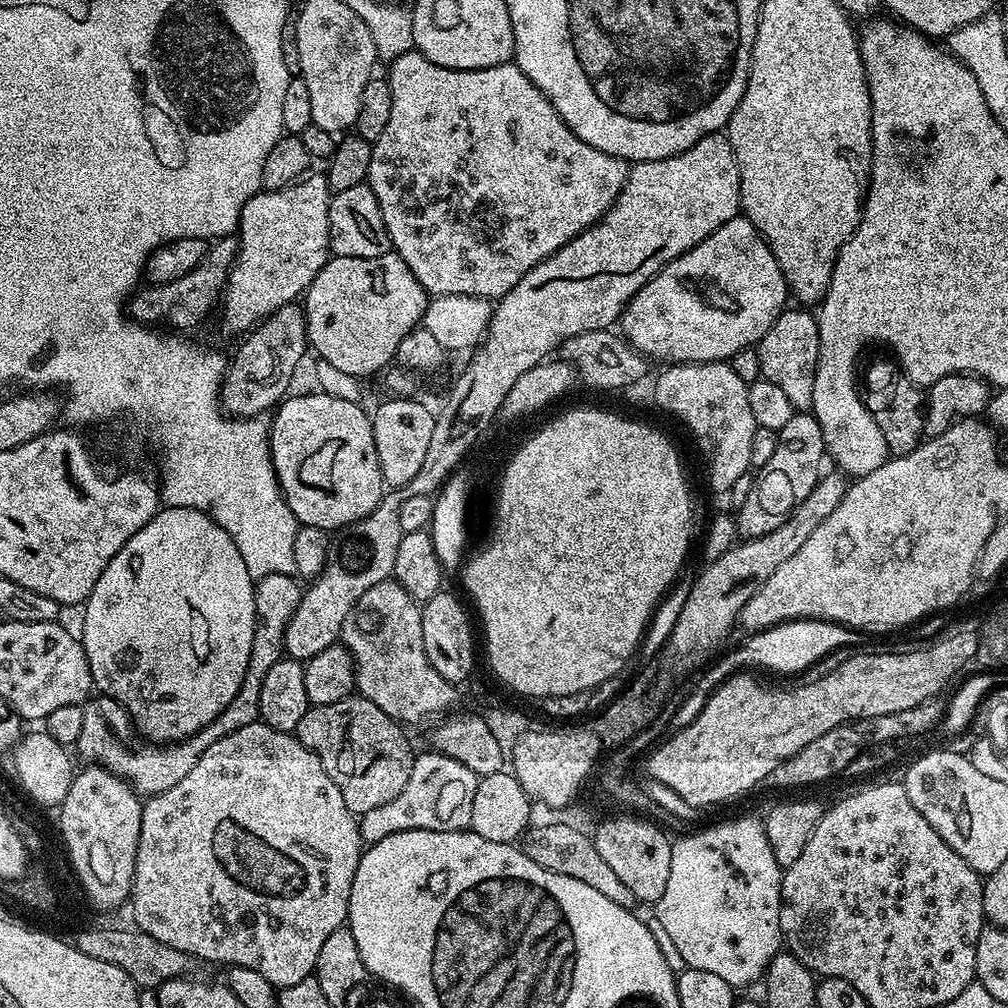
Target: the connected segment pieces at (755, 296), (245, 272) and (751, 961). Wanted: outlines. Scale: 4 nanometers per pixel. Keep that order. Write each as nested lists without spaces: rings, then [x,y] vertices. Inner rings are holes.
[[[739,215],[698,242],[698,246],[674,258],[655,278],[646,282],[646,286],[630,298],[620,315],[618,328],[624,339],[652,362],[665,360],[663,363],[668,366],[728,362],[738,350],[759,345],[789,300],[788,283],[768,241],[749,220]]]
[[[309,174],[303,180],[296,184],[286,186],[282,190],[274,190],[273,192],[265,192],[263,190],[251,196],[246,202],[246,206],[242,208],[240,215],[240,226],[238,229],[238,247],[236,249],[236,260],[232,267],[228,270],[228,278],[222,293],[222,303],[218,308],[218,316],[220,312],[220,328],[228,336],[239,337],[241,334],[247,334],[260,323],[261,320],[267,318],[270,314],[274,314],[282,306],[299,301],[307,292],[310,282],[314,282],[314,278],[318,274],[318,270],[322,270],[322,266],[330,259],[330,249],[328,247],[328,202],[330,193],[328,191],[328,177],[327,175]]]
[[[740,816],[725,824],[712,824],[701,832],[692,832],[673,843],[670,878],[666,881],[662,898],[654,905],[654,917],[662,922],[670,934],[687,967],[706,970],[723,978],[733,989],[741,990],[756,979],[757,983],[767,973],[768,963],[781,951],[781,875],[781,866],[774,858],[774,850],[759,819]]]

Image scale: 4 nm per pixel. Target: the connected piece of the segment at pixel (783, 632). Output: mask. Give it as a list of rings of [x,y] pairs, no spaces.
[[[797,618],[749,636],[752,637],[729,658],[728,664],[732,670],[752,670],[752,667],[756,667],[769,668],[772,672],[804,672],[808,667],[816,666],[832,651],[851,645],[858,632],[843,624],[833,624],[830,620]]]

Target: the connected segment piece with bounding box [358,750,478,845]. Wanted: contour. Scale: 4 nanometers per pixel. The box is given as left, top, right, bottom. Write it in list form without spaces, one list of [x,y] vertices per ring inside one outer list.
[[[435,750],[427,751],[416,756],[410,782],[406,782],[398,798],[386,802],[386,806],[374,806],[374,810],[359,813],[360,839],[365,845],[377,844],[390,834],[406,830],[458,832],[469,827],[478,777],[462,762]]]

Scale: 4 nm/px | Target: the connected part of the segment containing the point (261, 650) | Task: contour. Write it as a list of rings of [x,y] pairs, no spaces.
[[[268,574],[255,581],[256,585],[256,629],[254,642],[250,646],[250,662],[246,666],[246,674],[242,686],[238,686],[238,694],[202,730],[198,730],[185,740],[157,746],[151,742],[140,744],[123,744],[112,732],[124,732],[130,728],[128,711],[119,702],[109,696],[93,695],[82,705],[82,734],[78,734],[75,751],[80,751],[84,762],[91,762],[111,775],[121,779],[137,796],[147,798],[157,796],[170,786],[175,786],[190,774],[190,769],[198,763],[198,758],[218,742],[218,738],[226,738],[226,734],[234,734],[234,730],[242,730],[242,726],[250,726],[260,720],[258,698],[262,694],[262,682],[266,682],[266,674],[274,662],[285,655],[284,635],[288,620],[298,610],[298,602],[304,597],[304,588],[295,575]]]

